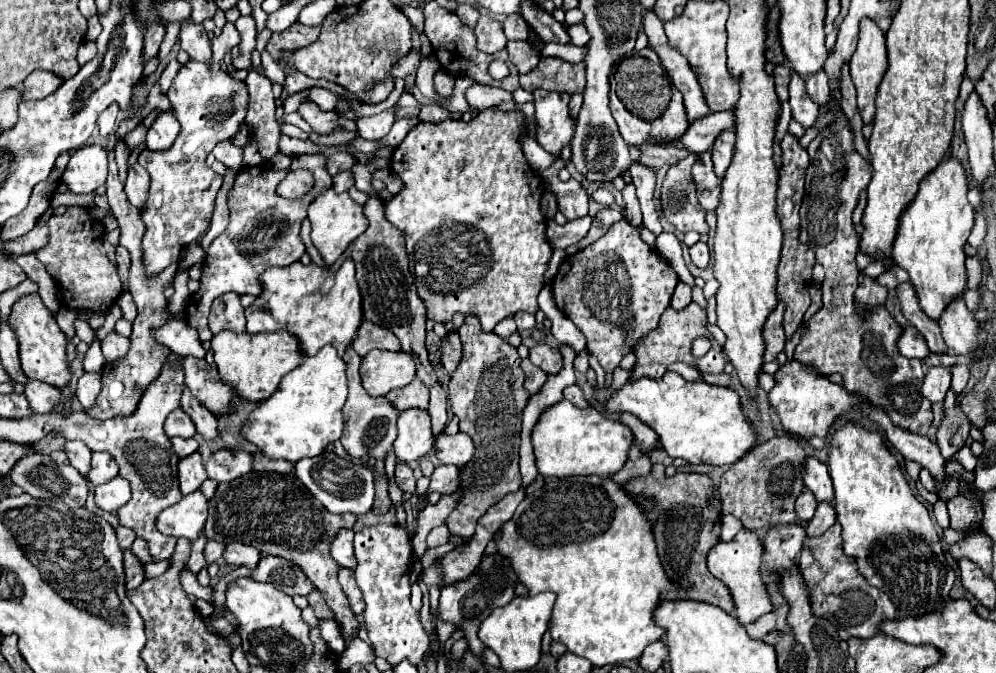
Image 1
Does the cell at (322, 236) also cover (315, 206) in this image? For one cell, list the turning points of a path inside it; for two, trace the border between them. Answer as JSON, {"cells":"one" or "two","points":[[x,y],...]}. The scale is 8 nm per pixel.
{"cells":"one","points":[[323,221]]}

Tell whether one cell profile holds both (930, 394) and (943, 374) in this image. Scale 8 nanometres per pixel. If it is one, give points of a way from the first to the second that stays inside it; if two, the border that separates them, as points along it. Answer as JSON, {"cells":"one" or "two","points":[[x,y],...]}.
{"cells":"one","points":[[930,381]]}

